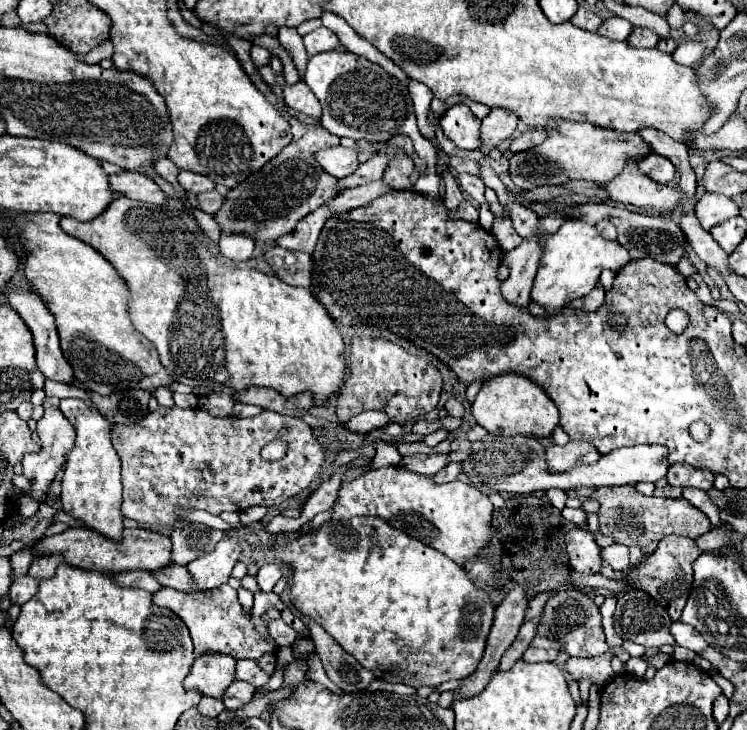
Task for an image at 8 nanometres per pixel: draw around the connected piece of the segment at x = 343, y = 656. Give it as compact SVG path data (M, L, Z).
M310 620L308 632L314 642L314 652L322 660L326 676L336 686L352 692L366 688L374 680L374 674L364 670L364 666L352 654L344 652L344 648L340 648L340 644L336 644L336 640L320 624Z

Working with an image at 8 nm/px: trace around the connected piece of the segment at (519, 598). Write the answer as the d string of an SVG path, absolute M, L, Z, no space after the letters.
M518 582L508 594L506 598L502 600L502 604L496 608L496 618L494 618L494 624L492 624L492 630L490 630L490 636L488 636L488 644L486 644L486 652L476 668L474 674L470 674L466 680L462 680L462 686L458 688L460 692L460 698L470 698L470 696L476 696L492 678L492 674L496 672L498 668L498 662L502 658L502 654L506 652L506 648L516 640L518 636L518 630L520 626L524 624L524 616L526 616L526 610L528 610L528 598L526 598L526 590L524 586Z

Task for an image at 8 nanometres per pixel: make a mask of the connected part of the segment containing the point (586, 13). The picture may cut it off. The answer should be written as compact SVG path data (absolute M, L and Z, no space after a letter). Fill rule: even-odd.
M580 8L570 22L584 28L584 30L588 30L588 32L598 32L598 26L604 22L604 18L590 12L590 10L586 10L586 8Z

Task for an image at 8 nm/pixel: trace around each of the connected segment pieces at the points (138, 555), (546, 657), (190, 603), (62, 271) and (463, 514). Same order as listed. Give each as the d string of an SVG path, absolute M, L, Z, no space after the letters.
M86 526L82 528L68 528L62 534L56 536L44 536L34 548L34 554L50 554L60 552L64 554L64 560L72 566L84 568L84 570L100 570L100 572L128 572L128 570L148 570L156 572L160 568L166 568L172 564L172 542L166 534L158 534L144 528L124 528L120 540L110 540L102 536L100 532L94 532Z
M530 646L522 658L526 662L554 662L556 656L558 656L558 650L544 650L544 648Z
M222 584L208 594L184 594L174 588L162 588L154 594L154 604L170 608L174 614L178 614L190 630L192 642L194 642L194 654L206 654L206 652L224 652L232 658L254 658L258 660L264 652L274 652L276 642L272 638L262 638L256 634L252 620L244 616L244 610L236 598L236 590L232 586Z
M24 214L18 218L18 226L22 228L20 240L26 246L26 278L30 280L30 286L34 292L38 292L50 312L56 318L56 328L60 334L60 346L62 354L68 360L68 364L74 370L74 378L84 386L98 394L112 394L122 390L146 390L154 392L158 386L168 388L176 380L166 372L166 368L158 360L158 352L150 340L146 340L136 328L132 326L132 320L128 316L128 300L130 292L124 284L124 278L118 276L118 272L96 252L92 246L84 244L82 240L66 234L60 228L60 216L58 214Z
M384 466L378 470L368 470L352 482L340 484L330 520L378 516L408 536L424 542L426 546L440 550L456 564L464 564L486 546L492 510L494 506L486 492L476 486L460 480L436 484L432 476L408 472L404 466Z

